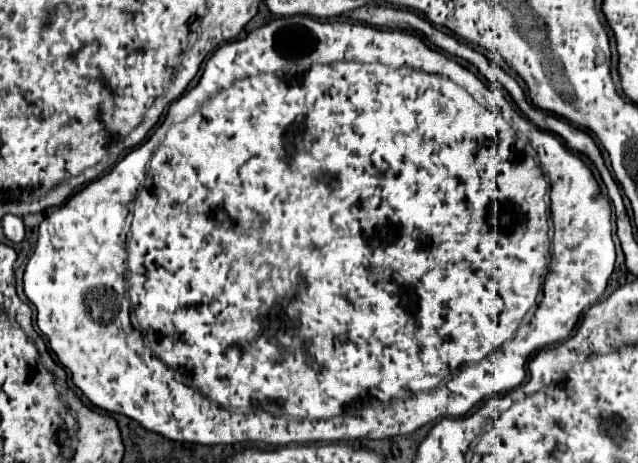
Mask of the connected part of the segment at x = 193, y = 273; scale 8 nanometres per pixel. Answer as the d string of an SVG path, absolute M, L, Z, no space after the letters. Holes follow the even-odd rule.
M290 16L290 18L272 20L270 24L250 32L244 40L236 40L236 42L228 42L228 44L220 46L206 60L200 82L192 90L186 92L180 102L175 102L171 111L168 109L165 121L144 144L132 148L126 154L126 158L122 158L108 174L104 174L102 178L98 178L98 180L90 182L88 186L84 186L82 190L78 190L58 210L50 212L44 218L44 222L40 224L40 230L38 230L38 242L36 242L34 254L24 272L24 292L26 292L26 298L38 310L38 316L36 316L38 328L46 334L50 348L56 352L58 360L72 372L72 382L84 392L84 396L102 410L124 414L124 416L140 422L146 430L158 432L170 440L196 442L196 444L264 442L264 444L274 444L274 446L286 446L286 444L306 444L306 442L338 442L338 440L354 440L354 438L378 440L378 438L390 438L390 436L400 436L400 434L412 434L420 426L440 420L440 418L446 418L446 416L460 418L460 416L468 414L472 408L476 408L480 402L488 400L490 396L508 392L508 390L520 386L526 378L526 362L532 356L532 352L536 352L544 346L556 344L556 342L564 342L570 336L570 332L574 330L574 326L578 324L580 316L602 298L608 276L614 271L614 258L616 258L610 216L612 216L610 200L600 192L600 186L598 186L592 170L570 148L566 148L554 134L544 132L538 126L530 124L526 117L520 115L511 102L504 98L502 89L488 90L471 71L456 64L454 59L445 53L428 48L418 36L402 34L400 30L376 30L368 24L350 24L350 22L330 24L330 22L316 22L308 16ZM546 178L550 178L550 202L552 202L550 212L552 212L552 220L554 220L551 260L548 258L548 236L546 236L548 228L546 228L546 216L544 216L544 192L548 186ZM132 200L134 200L134 218L132 218L132 238L130 238L130 248L128 248L128 268L130 268L130 284L128 284L130 300L128 300L126 298L126 278L122 278L126 272L126 248L124 246L126 246L127 229L124 229L124 226ZM130 306L132 306L144 334L138 328L134 328L132 318L130 318Z

